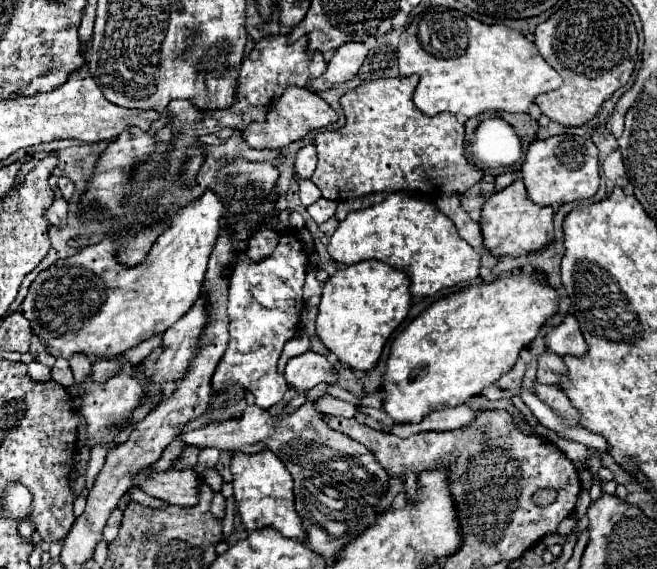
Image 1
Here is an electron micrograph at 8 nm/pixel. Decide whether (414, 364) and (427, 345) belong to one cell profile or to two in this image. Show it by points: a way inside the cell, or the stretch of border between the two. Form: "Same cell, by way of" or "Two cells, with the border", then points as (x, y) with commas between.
Same cell, by way of (422, 355)

